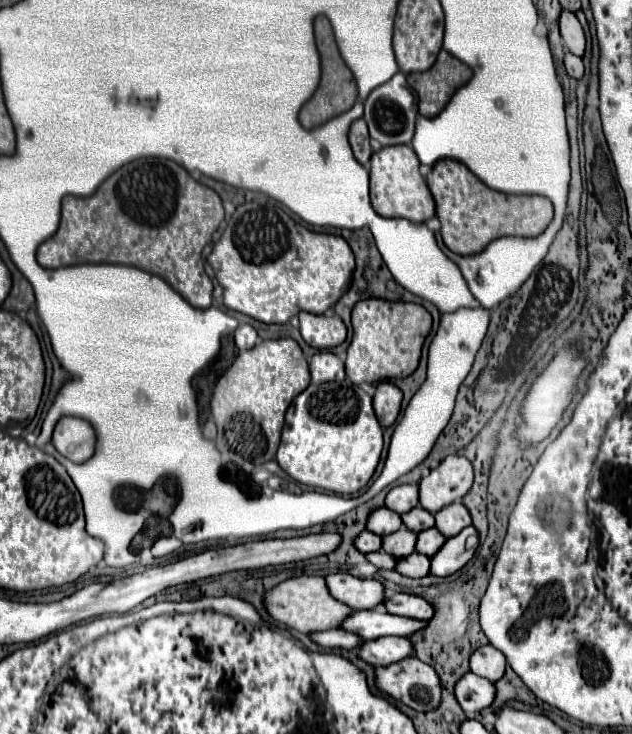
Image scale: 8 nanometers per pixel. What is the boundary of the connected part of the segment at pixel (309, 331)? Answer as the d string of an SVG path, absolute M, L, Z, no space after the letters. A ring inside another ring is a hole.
M299 313L299 331L307 345L315 349L331 349L345 341L347 327L339 315Z

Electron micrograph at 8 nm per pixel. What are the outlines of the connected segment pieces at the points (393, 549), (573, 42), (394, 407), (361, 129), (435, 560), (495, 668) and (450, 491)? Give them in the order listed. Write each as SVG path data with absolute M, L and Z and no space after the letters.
M401 527L399 531L395 531L395 533L383 537L381 551L393 555L395 559L407 557L409 553L415 551L415 537L417 537L417 533L409 531L407 527Z
M561 9L561 15L559 15L559 29L561 29L561 37L563 37L563 43L565 47L575 53L575 55L583 55L585 51L585 33L583 33L583 27L581 23L577 21L575 13L567 11L567 9Z
M383 381L377 385L375 395L373 395L373 409L383 427L389 427L395 423L401 411L401 399L403 399L403 393L393 383Z
M357 119L351 123L349 129L349 145L353 149L355 159L367 167L369 157L371 157L371 147L369 147L369 133L367 133L367 123L365 119Z
M465 527L461 533L457 533L455 537L449 537L445 541L445 545L431 557L431 573L439 575L439 577L447 577L453 575L455 571L459 571L475 553L477 545L473 541L473 547L467 547L467 539L469 537L479 537L475 527Z
M483 645L471 655L469 665L471 665L471 671L475 675L485 677L489 681L499 681L505 673L507 663L505 663L505 657L501 651L497 651L491 645Z
M449 455L419 483L419 503L431 515L459 501L473 485L473 467L461 455Z

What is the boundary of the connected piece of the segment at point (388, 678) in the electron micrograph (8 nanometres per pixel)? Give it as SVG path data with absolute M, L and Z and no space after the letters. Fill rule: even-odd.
M405 657L387 667L375 667L375 685L389 697L415 711L431 711L439 705L439 677L431 665L417 657Z

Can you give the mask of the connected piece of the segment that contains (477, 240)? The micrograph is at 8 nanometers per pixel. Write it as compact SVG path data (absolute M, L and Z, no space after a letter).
M455 159L437 161L427 175L427 185L435 199L443 243L459 255L479 253L489 241L505 235L535 237L549 225L553 217L553 205L547 197L507 195L501 191L493 191Z

